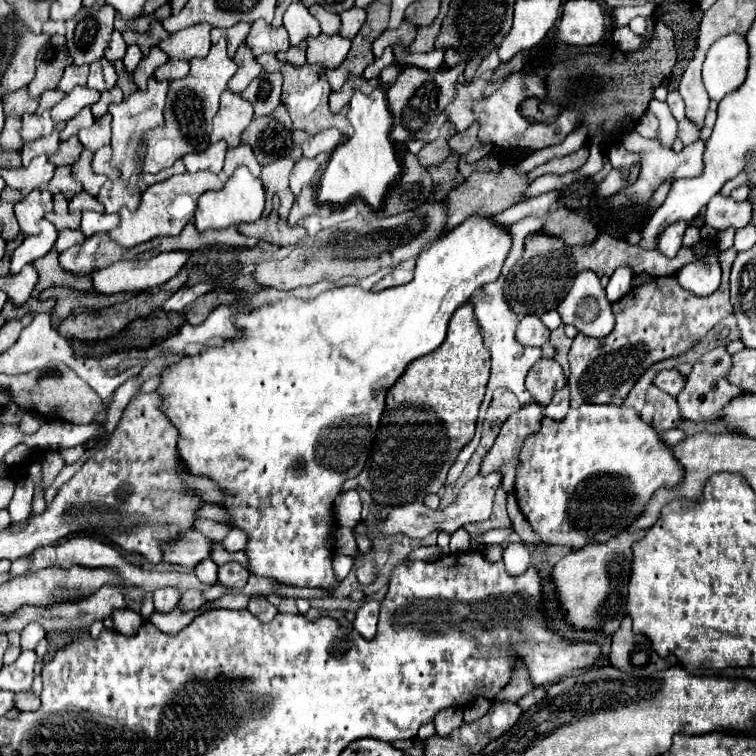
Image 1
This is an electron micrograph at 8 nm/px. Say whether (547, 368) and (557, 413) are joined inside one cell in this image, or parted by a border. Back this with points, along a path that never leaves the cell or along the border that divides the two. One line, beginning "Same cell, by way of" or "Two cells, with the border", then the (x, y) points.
Two cells, with the border (544, 408), (549, 405), (556, 391), (567, 386)

